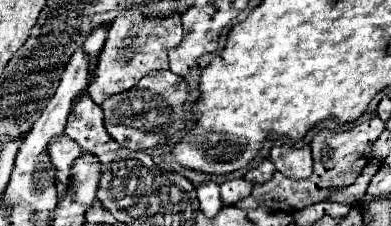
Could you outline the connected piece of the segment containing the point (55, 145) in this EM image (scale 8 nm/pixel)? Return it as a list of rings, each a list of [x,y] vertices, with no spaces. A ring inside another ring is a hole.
[[[65,134],[49,142],[49,158],[51,158],[51,164],[55,166],[57,180],[61,180],[63,184],[69,182],[69,170],[73,166],[73,160],[79,154],[81,154],[81,148],[73,140],[69,140],[69,136]]]

